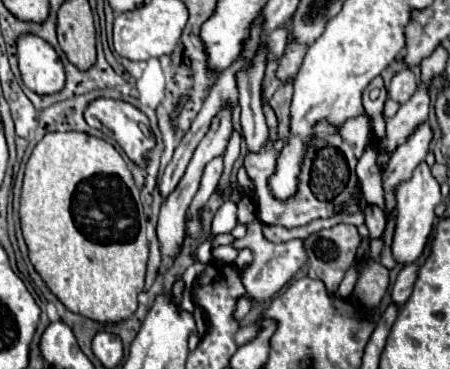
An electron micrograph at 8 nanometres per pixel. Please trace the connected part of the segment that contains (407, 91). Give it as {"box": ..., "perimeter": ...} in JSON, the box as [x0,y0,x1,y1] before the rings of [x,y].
{"box":[388,68,416,104],"perimeter":[[[402,68],[398,74],[394,74],[390,86],[388,86],[388,94],[392,100],[404,104],[406,100],[410,100],[412,92],[416,92],[416,76],[410,68]]]}

